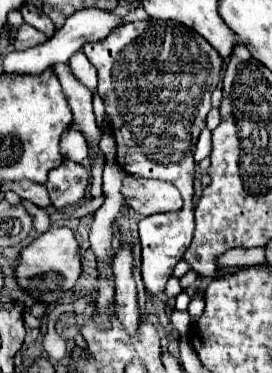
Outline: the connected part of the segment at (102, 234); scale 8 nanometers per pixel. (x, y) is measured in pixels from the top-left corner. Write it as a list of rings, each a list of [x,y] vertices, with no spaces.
[[[105,193],[105,203],[95,211],[95,219],[91,225],[91,233],[89,233],[89,241],[91,241],[91,249],[97,255],[97,267],[103,275],[111,277],[111,271],[107,271],[107,267],[103,265],[105,257],[109,255],[109,245],[111,245],[111,221],[113,217],[119,213],[121,207],[121,197],[115,197],[111,193]]]

